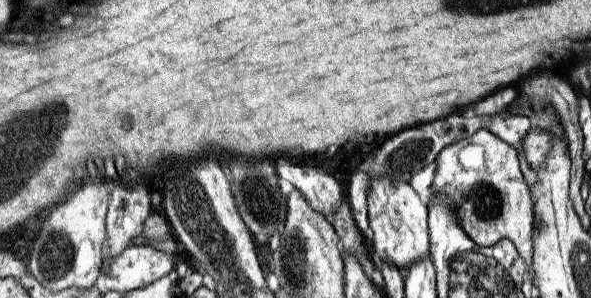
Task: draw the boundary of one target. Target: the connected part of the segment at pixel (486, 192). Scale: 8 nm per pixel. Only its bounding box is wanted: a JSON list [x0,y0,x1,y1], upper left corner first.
[431,129,537,269]

